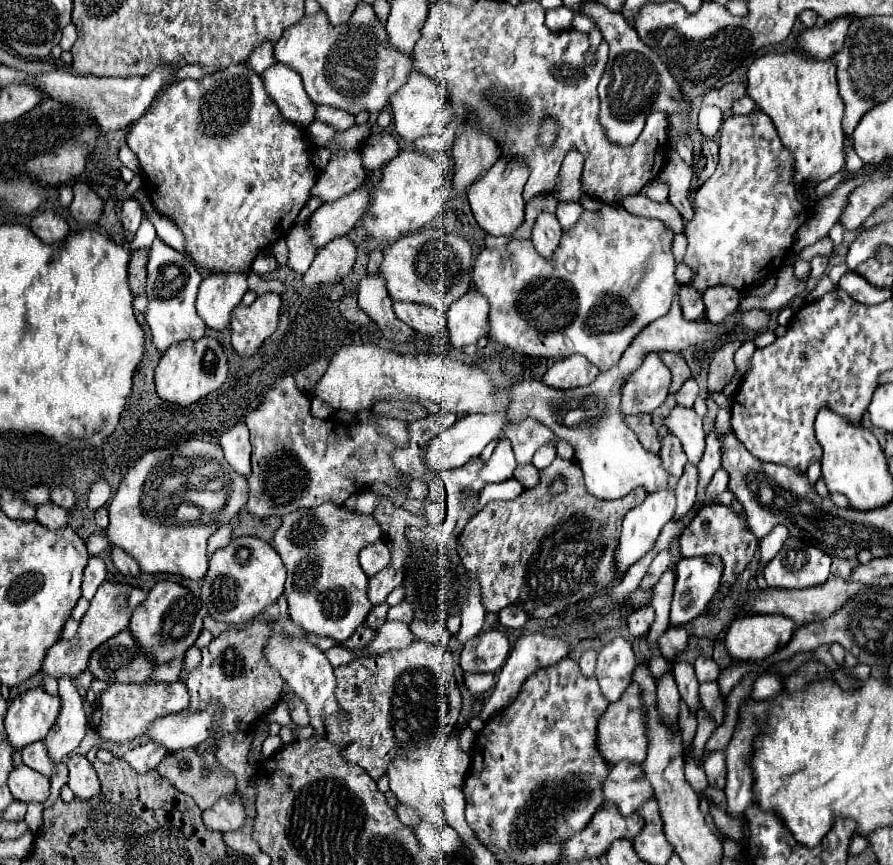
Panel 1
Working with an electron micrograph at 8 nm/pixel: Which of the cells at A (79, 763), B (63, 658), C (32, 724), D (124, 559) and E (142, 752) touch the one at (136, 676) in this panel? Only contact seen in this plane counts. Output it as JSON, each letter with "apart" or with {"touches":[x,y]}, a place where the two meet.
{"A":"apart","B":{"touches":[103,642]},"C":"apart","D":"apart","E":"apart"}

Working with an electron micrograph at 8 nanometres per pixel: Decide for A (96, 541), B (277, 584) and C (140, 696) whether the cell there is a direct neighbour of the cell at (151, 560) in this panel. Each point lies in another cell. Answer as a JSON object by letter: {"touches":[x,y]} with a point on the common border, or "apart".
{"A":{"touches":[108,538]},"B":{"touches":[207,568]},"C":"apart"}

